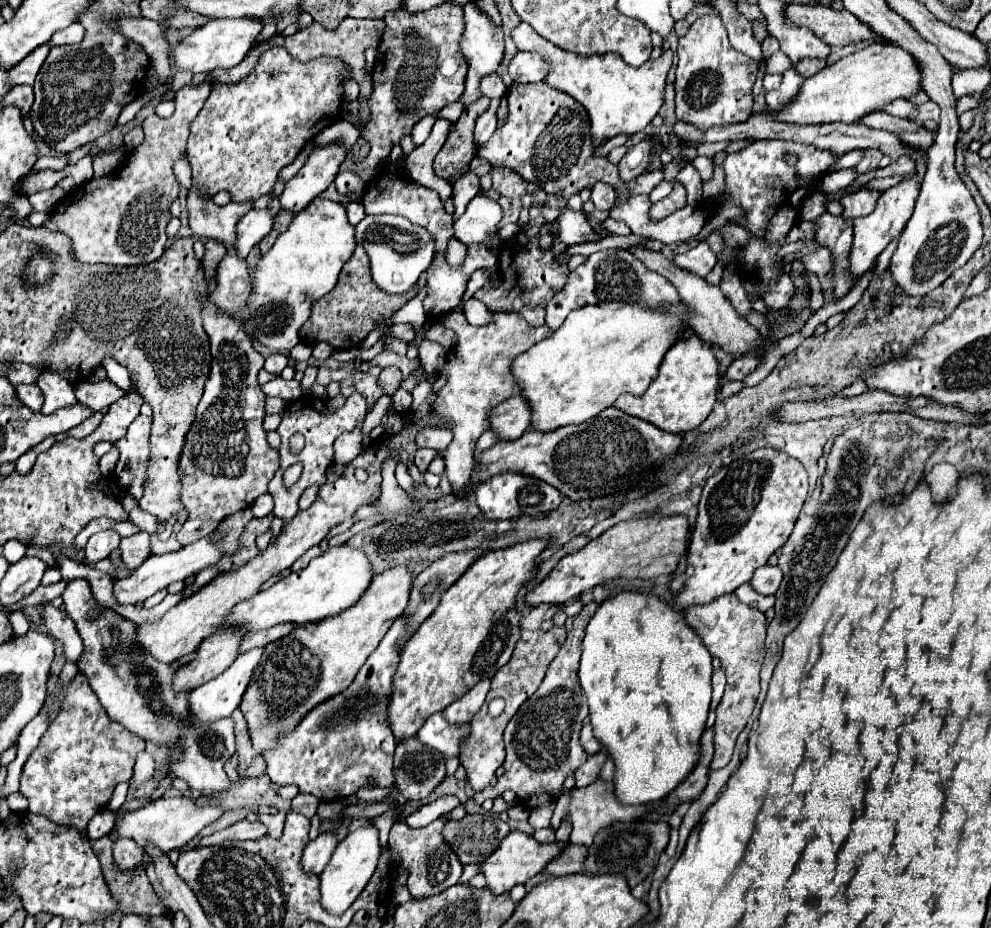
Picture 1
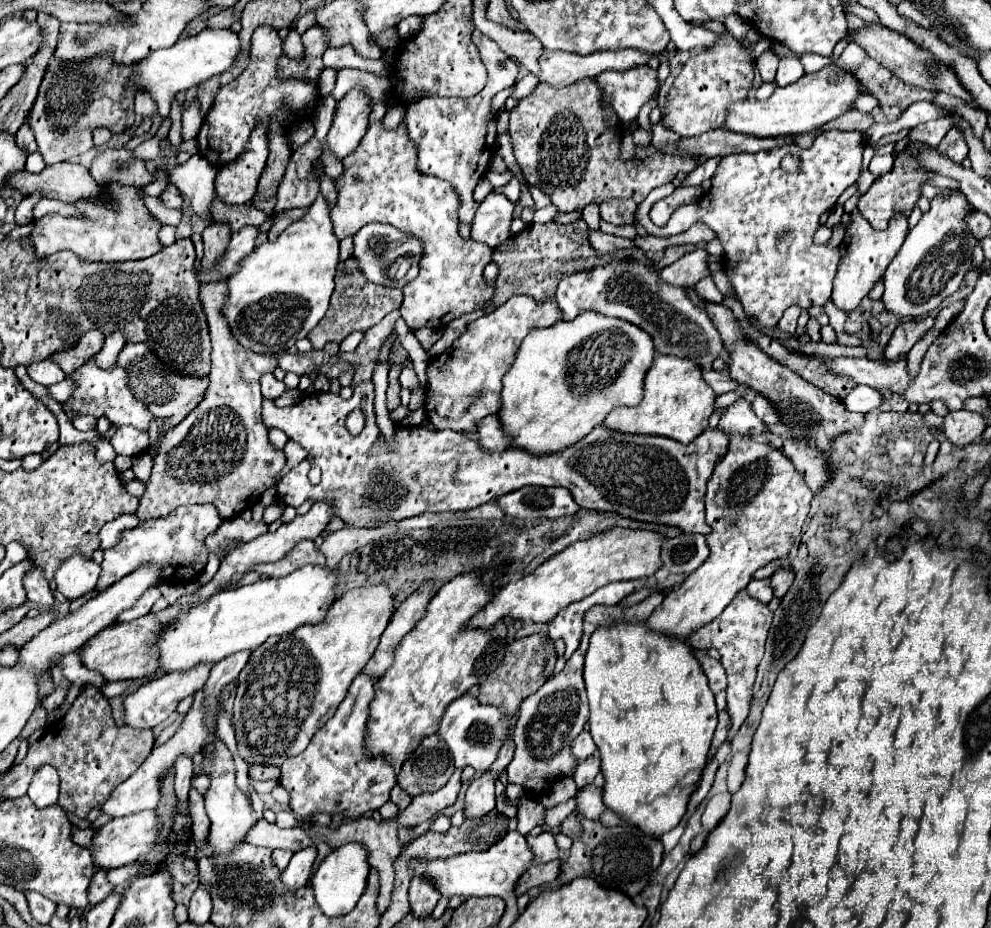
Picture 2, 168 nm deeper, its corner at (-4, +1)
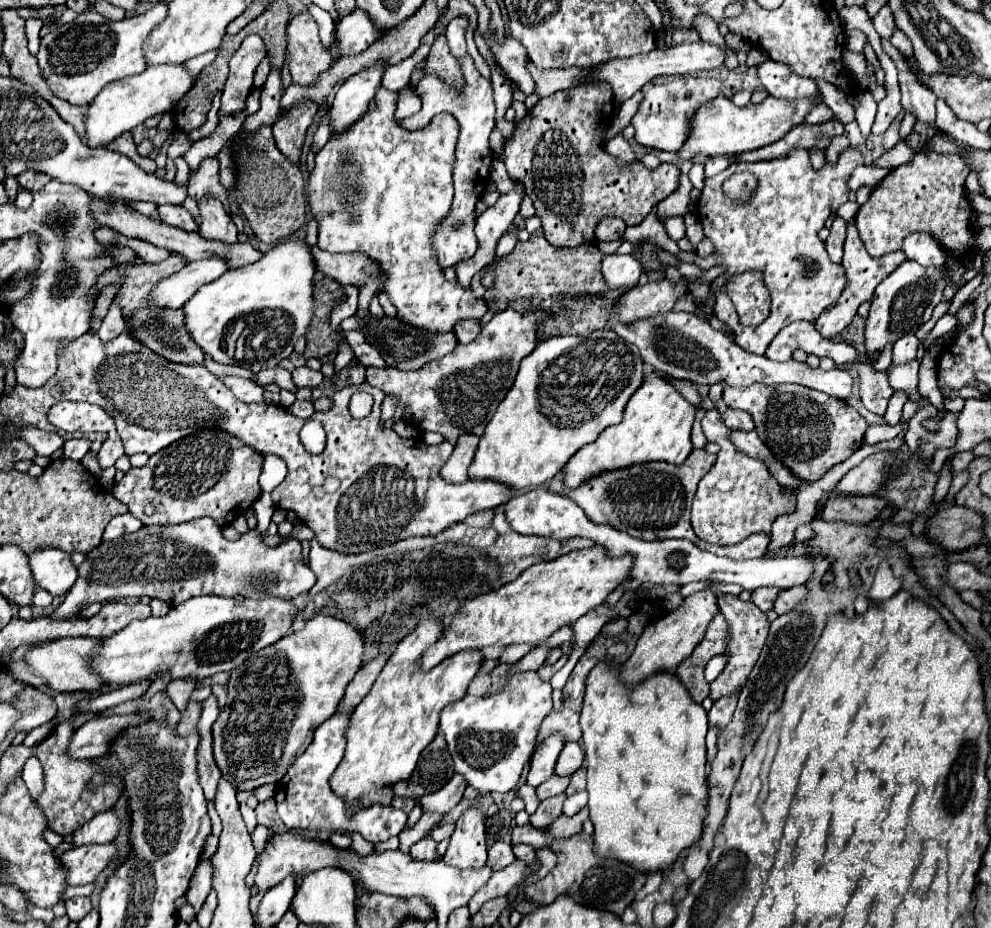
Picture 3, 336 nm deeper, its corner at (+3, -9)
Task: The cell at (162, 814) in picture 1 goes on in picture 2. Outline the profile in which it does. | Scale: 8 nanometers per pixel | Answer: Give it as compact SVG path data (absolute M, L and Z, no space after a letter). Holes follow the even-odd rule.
M145 810L145 812L137 812L131 816L123 816L123 818L115 818L111 822L107 822L105 826L101 826L91 842L91 856L93 856L93 864L99 870L113 870L125 864L135 862L141 854L149 852L155 844L155 838L159 836L159 820L155 816L155 810Z

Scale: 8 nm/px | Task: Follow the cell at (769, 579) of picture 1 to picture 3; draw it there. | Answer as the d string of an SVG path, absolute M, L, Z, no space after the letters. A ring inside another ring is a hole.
M794 586L790 590L782 590L778 594L778 598L774 600L774 612L776 614L786 614L788 610L792 610L806 594L806 586Z

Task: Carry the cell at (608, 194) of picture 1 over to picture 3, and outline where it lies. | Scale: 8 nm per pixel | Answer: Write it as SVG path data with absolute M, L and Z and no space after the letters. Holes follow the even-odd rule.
M608 216L608 218L602 218L596 226L596 240L620 240L622 234L626 230L626 224L622 222L622 218L616 218L616 216Z

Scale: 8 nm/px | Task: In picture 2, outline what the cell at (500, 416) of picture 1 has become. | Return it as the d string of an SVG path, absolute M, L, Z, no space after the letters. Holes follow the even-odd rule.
M583 312L571 322L559 322L551 328L537 328L523 340L515 364L503 378L499 420L497 416L487 416L481 420L481 424L477 424L477 442L481 448L487 448L487 452L505 450L509 446L509 438L505 436L507 432L511 436L511 448L521 448L535 456L561 452L577 444L577 440L585 438L605 420L613 408L639 404L643 396L643 380L651 362L653 342L649 334L619 318L607 318L597 312Z

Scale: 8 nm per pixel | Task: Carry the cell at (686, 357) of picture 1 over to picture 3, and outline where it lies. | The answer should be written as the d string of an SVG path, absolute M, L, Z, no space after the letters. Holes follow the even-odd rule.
M656 372L646 374L642 386L632 394L624 418L616 426L608 426L592 444L582 446L566 464L564 482L566 486L578 486L590 474L600 474L602 470L614 470L618 466L632 466L634 462L664 460L672 464L682 464L692 452L690 432L696 418L696 406L692 406L670 380Z

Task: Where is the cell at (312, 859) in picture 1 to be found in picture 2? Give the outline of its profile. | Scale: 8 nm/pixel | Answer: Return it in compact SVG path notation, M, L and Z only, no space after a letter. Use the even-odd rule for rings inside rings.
M305 848L297 854L293 854L289 866L283 870L281 880L289 890L299 890L307 884L307 878L311 874L313 862L317 858L317 850L315 848Z

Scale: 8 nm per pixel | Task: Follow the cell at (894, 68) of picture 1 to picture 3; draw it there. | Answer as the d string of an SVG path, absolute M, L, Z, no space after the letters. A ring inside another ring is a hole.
M820 94L812 98L794 98L794 100L768 96L760 104L748 104L746 108L738 108L734 106L732 100L718 96L696 112L692 120L690 136L684 142L684 146L678 150L678 154L682 160L690 160L694 154L706 154L706 156L740 154L768 146L778 138L784 138L794 126L804 124L806 114L812 110L812 106L818 106L820 102L822 102Z

